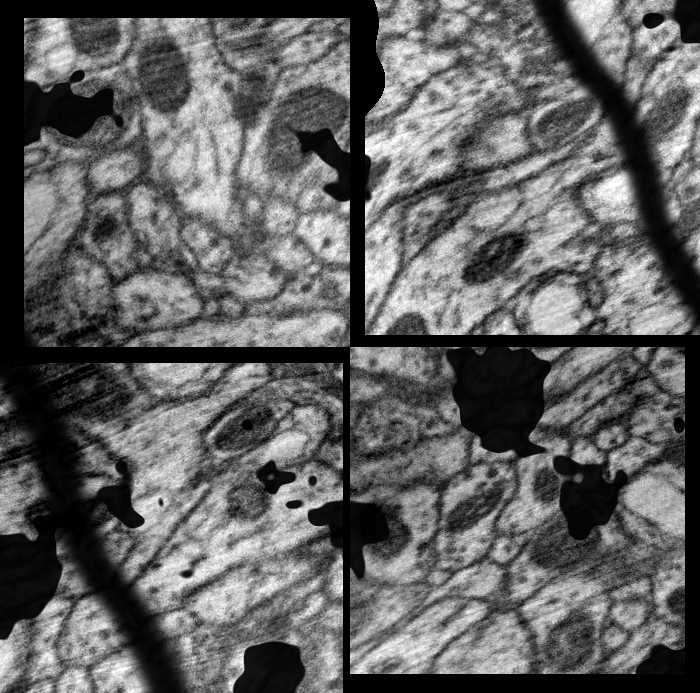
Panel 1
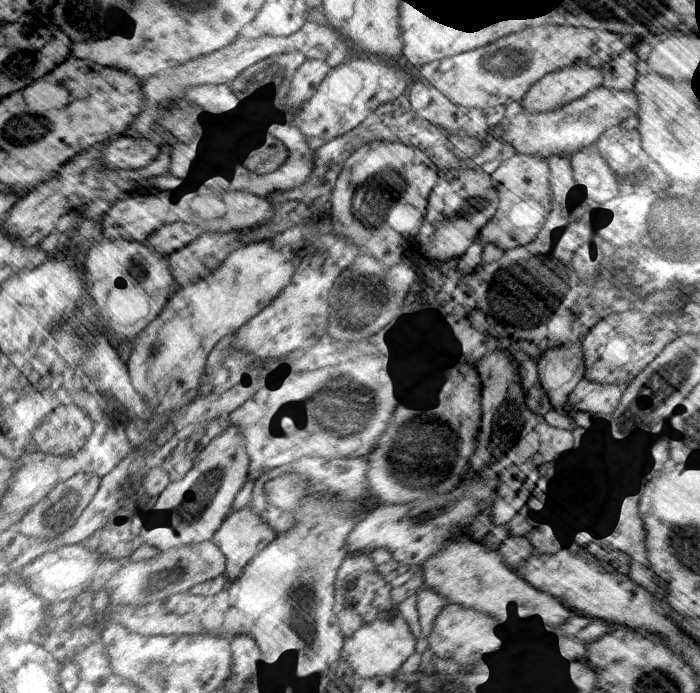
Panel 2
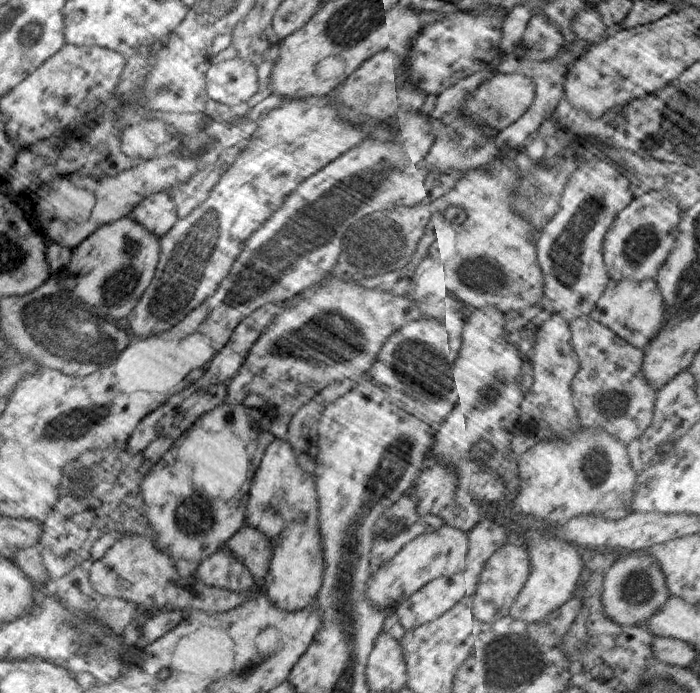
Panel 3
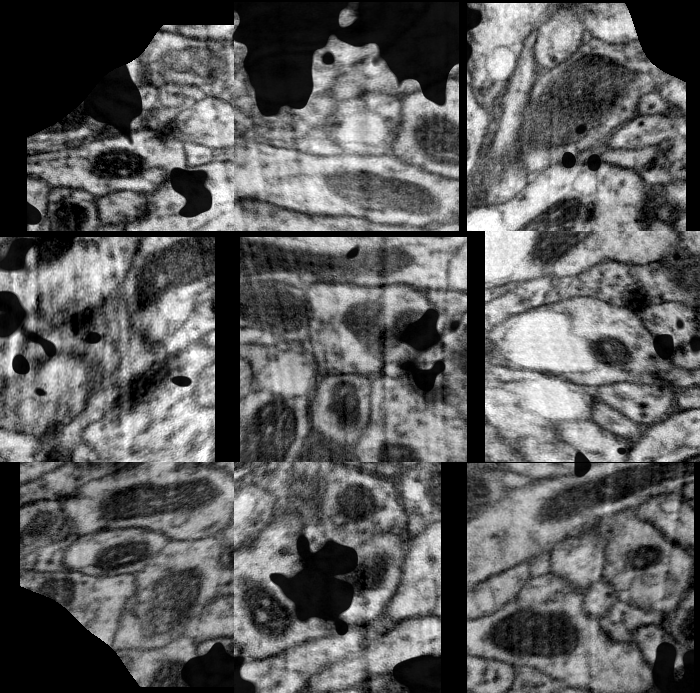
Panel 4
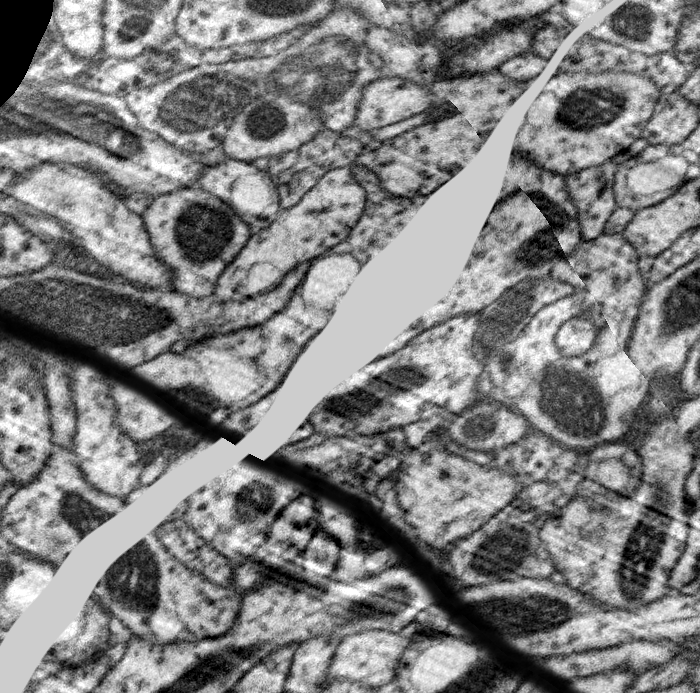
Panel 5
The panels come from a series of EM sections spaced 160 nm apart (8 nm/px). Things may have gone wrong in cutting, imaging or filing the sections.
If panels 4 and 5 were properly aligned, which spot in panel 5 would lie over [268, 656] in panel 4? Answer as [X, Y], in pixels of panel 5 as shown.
[658, 636]

